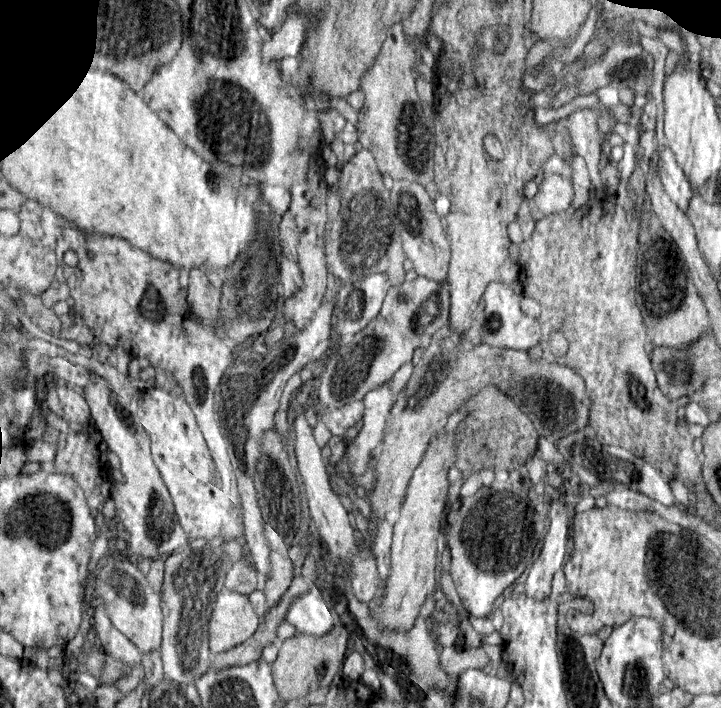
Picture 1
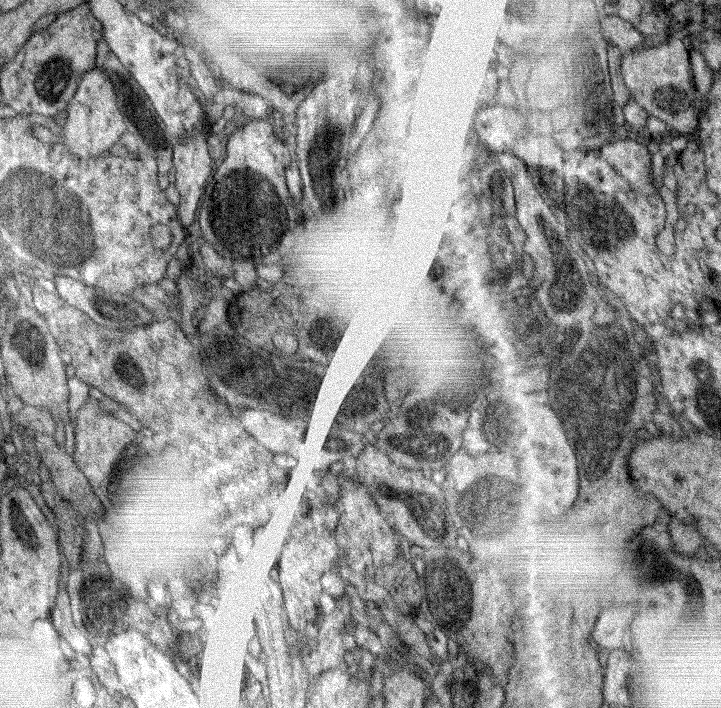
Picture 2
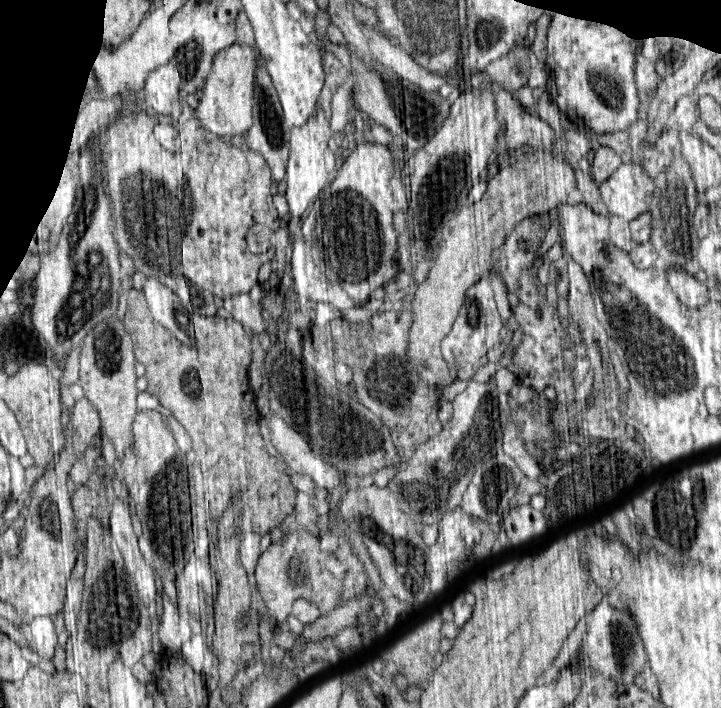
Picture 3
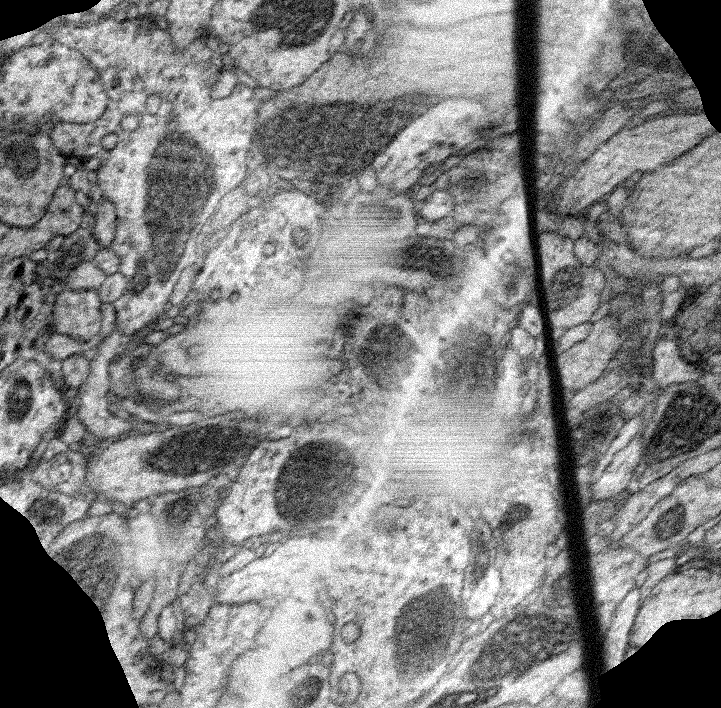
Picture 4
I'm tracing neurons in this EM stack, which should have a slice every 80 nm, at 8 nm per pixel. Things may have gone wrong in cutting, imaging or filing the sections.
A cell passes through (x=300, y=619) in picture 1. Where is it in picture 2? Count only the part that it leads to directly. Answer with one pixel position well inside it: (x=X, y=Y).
(x=617, y=229)

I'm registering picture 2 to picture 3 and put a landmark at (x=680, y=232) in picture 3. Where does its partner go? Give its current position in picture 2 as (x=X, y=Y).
(x=601, y=104)

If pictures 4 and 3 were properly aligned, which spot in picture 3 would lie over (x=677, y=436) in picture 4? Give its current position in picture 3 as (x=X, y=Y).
(x=115, y=587)

